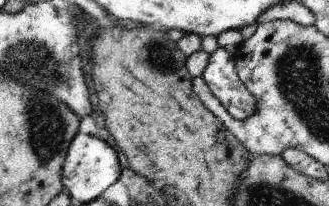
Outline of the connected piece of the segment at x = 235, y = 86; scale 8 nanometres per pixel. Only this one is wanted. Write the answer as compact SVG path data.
M219 48L210 55L207 68L203 71L202 79L211 91L211 94L221 101L221 104L227 109L227 112L233 119L247 121L257 111L257 99L240 81L236 71L234 56L227 49Z

